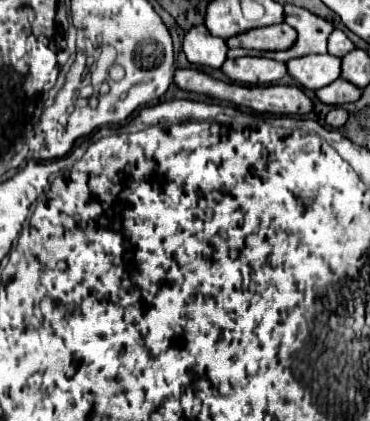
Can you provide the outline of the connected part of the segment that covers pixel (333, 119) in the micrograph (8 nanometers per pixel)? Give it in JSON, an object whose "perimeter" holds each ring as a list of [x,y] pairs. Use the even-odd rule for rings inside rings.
{"perimeter":[[[336,107],[326,115],[326,123],[334,129],[340,129],[346,123],[346,119],[348,119],[348,111],[342,109],[342,107]]]}

